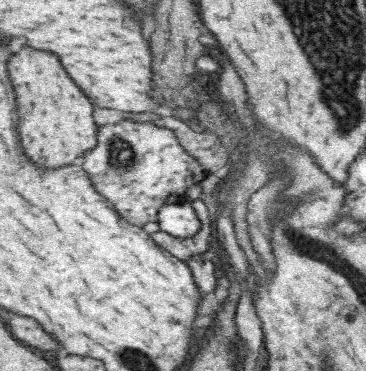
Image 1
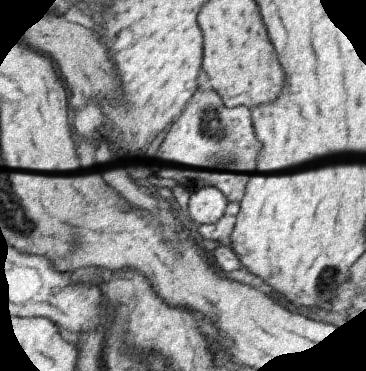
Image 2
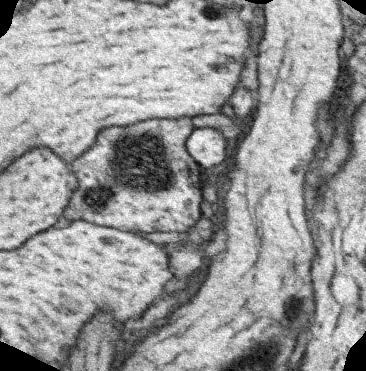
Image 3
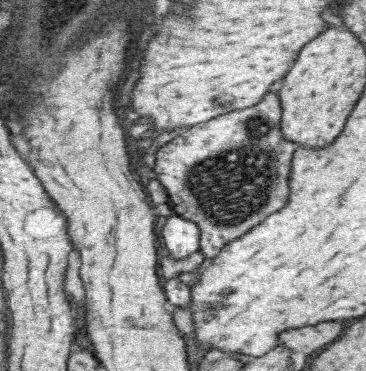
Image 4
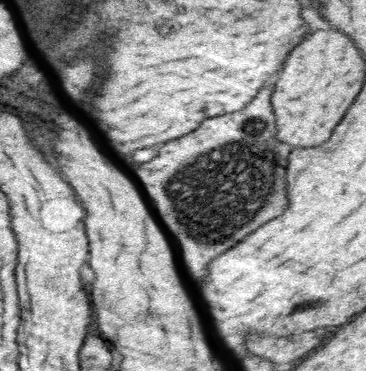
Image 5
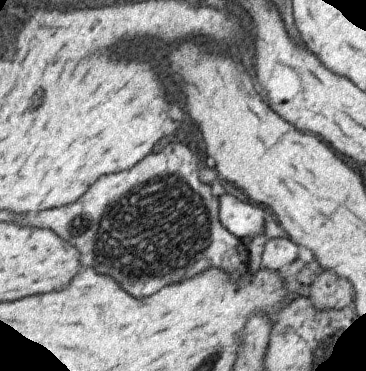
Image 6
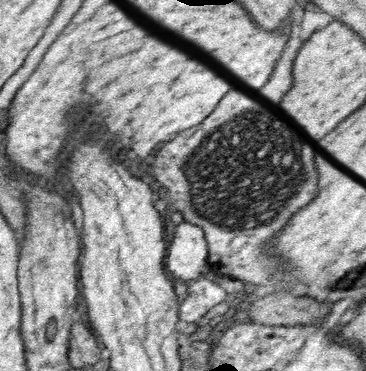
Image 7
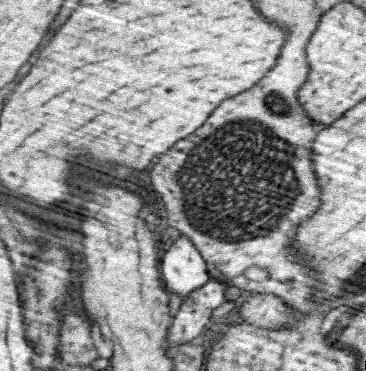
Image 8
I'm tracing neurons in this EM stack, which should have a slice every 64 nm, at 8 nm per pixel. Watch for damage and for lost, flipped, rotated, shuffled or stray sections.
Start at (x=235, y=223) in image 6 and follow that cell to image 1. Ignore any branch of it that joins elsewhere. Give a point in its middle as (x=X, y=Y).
(x=181, y=221)

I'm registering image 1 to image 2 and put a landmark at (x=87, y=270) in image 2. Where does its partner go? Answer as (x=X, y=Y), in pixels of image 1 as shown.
(x=317, y=205)

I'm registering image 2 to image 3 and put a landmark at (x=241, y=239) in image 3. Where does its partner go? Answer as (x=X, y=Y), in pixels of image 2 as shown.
(x=109, y=198)

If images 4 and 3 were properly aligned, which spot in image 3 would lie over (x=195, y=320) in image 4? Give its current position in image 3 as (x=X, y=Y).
(x=236, y=61)

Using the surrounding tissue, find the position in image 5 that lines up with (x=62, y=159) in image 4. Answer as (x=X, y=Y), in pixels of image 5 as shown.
(x=80, y=148)

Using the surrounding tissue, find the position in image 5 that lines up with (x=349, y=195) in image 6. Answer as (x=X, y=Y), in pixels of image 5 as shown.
(x=124, y=326)

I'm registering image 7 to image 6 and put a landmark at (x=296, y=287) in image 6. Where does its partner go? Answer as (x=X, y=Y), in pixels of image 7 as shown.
(x=218, y=332)

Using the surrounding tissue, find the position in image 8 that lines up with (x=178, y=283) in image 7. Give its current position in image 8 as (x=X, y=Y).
(x=174, y=288)

